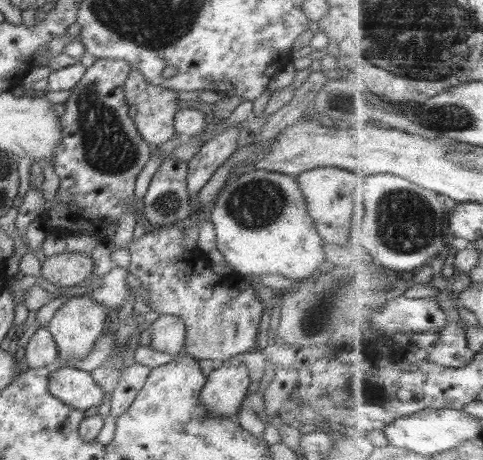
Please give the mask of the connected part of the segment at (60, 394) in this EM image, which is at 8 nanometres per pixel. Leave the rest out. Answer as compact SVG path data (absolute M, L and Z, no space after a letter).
M59 366L48 373L47 392L75 409L85 410L97 406L103 390L97 386L90 372L76 367Z

